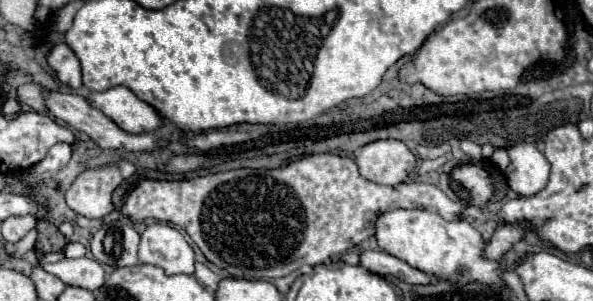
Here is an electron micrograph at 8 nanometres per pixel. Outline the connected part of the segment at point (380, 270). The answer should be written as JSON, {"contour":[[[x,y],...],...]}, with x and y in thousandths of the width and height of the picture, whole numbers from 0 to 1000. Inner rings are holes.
{"contour":[[[612,837],[609,844],[609,884],[626,897],[629,910],[639,917],[666,917],[676,937],[686,944],[737,944],[744,924],[734,924],[727,910],[717,910],[686,870],[653,844],[653,837]]]}

